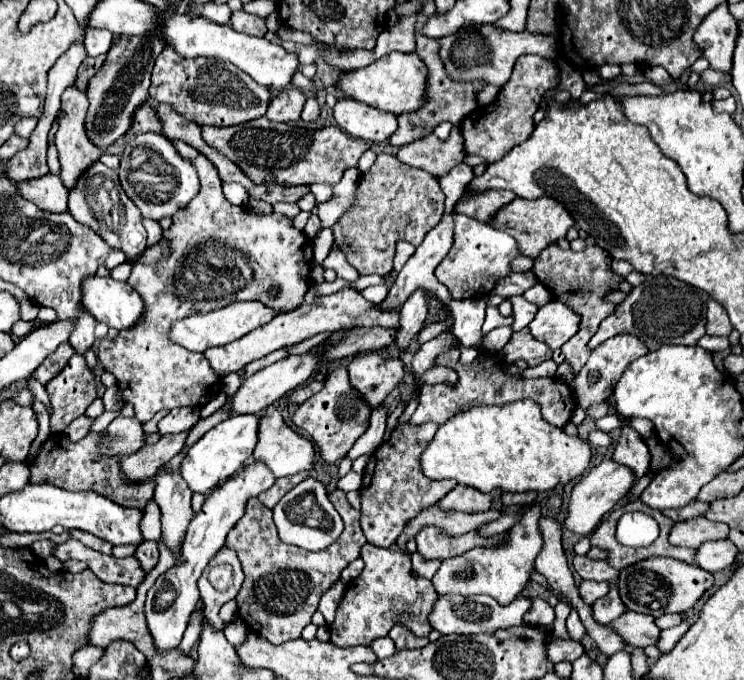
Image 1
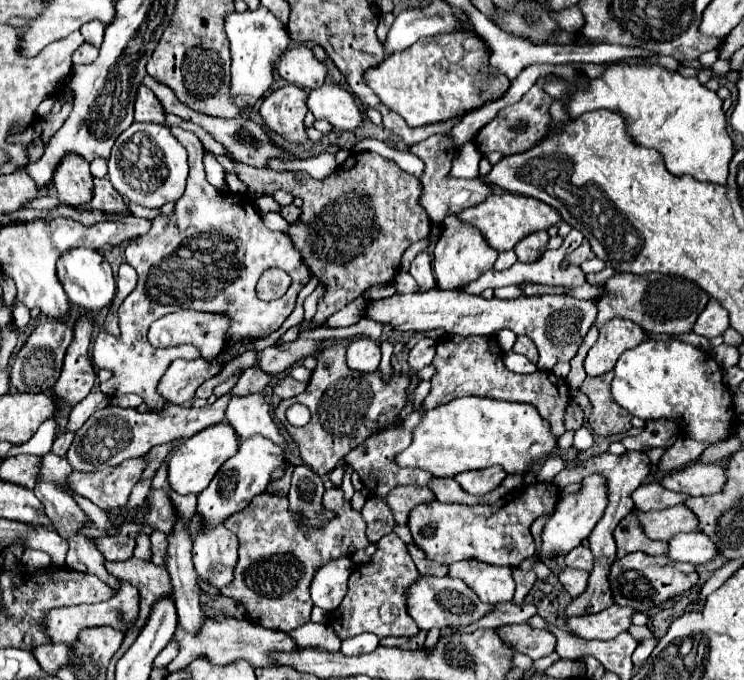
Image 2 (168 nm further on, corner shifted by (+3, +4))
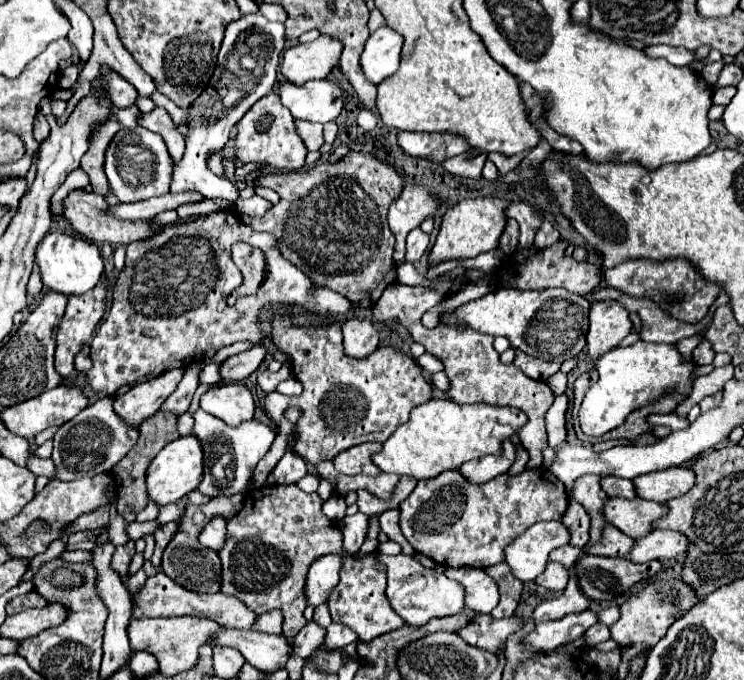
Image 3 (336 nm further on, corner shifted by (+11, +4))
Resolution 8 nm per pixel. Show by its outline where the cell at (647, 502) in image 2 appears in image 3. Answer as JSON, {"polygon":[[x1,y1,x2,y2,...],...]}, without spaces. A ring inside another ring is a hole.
{"polygon":[[604,476,600,480,600,486,608,496,620,496,620,498,634,498,636,496,636,492,632,488,632,480,624,480,618,476]]}

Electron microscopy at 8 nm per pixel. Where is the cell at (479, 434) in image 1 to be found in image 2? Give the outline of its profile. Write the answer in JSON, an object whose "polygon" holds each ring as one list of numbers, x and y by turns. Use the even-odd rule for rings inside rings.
{"polygon":[[470,396,424,412,422,422,414,428,412,444,400,452,394,462,406,468,428,470,440,478,454,478,460,472,490,466,502,466,506,474,526,474,538,466,540,460,558,454,556,440,550,424,532,404]]}

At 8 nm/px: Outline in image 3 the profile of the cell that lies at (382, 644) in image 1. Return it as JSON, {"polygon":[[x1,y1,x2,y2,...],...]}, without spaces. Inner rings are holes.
{"polygon":[[330,624,328,626,328,634,326,634,326,640,324,640,324,648,328,650,336,650,336,648,344,648,352,642,356,642,358,636,356,632,352,632,348,626,344,624]]}

